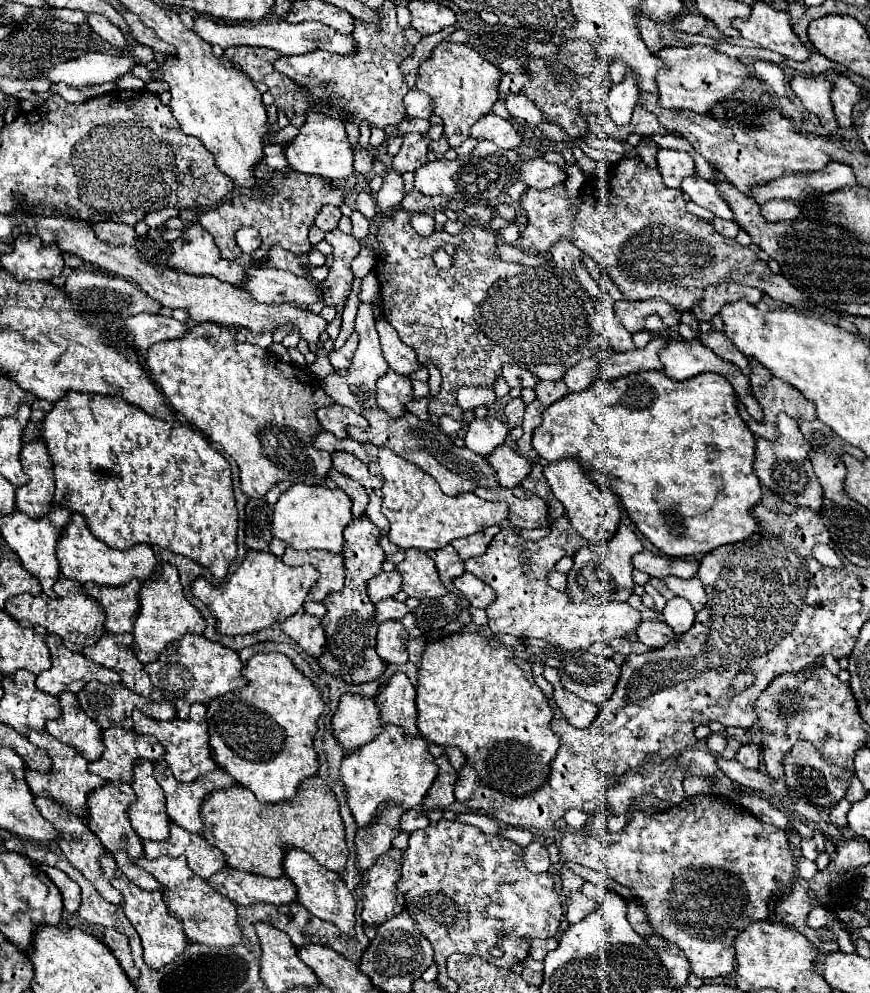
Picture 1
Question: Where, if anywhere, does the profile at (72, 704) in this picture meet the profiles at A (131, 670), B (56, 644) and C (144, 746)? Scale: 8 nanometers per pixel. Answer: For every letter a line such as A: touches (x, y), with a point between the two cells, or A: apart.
A: apart
B: touches (66, 690)
C: touches (103, 748)

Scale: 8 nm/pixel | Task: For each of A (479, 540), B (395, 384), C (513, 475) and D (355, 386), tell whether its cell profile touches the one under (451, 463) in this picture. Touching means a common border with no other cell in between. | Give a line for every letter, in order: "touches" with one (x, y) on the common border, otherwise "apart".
A: apart
B: touches (391, 416)
C: touches (494, 471)
D: touches (369, 408)

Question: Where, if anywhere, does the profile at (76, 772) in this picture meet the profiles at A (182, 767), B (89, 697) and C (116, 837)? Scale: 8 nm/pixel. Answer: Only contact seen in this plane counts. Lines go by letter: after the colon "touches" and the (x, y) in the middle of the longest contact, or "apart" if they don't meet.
A: apart
B: apart
C: touches (86, 799)

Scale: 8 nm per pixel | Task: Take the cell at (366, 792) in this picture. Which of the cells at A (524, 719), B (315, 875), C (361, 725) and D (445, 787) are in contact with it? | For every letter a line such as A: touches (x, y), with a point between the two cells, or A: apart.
A: touches (424, 739)
B: apart
C: touches (368, 743)
D: touches (432, 781)

